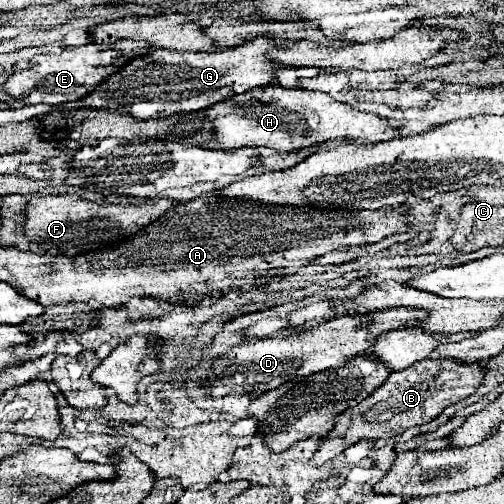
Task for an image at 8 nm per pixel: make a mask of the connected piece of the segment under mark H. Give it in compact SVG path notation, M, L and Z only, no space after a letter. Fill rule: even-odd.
M269 86L269 90L249 90L245 94L239 94L237 98L211 106L201 114L205 114L213 122L215 126L213 140L217 142L219 148L225 150L235 150L245 146L249 148L267 146L279 152L293 152L335 138L347 138L359 144L375 144L397 138L397 128L389 126L385 118L377 114L359 112L349 104L333 100L329 94L301 90L301 88L289 90L281 86Z

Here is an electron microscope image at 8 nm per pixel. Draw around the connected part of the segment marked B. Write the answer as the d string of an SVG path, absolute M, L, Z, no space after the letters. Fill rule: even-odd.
M455 358L447 360L425 360L417 362L417 366L409 366L409 370L393 372L385 386L377 388L369 398L359 402L355 408L337 416L337 426L327 434L321 448L311 458L311 464L321 466L327 460L341 454L345 448L361 442L361 440L377 440L377 438L393 438L403 434L407 428L427 424L435 420L447 406L453 406L465 398L469 398L485 380L485 366L479 362L461 362Z

